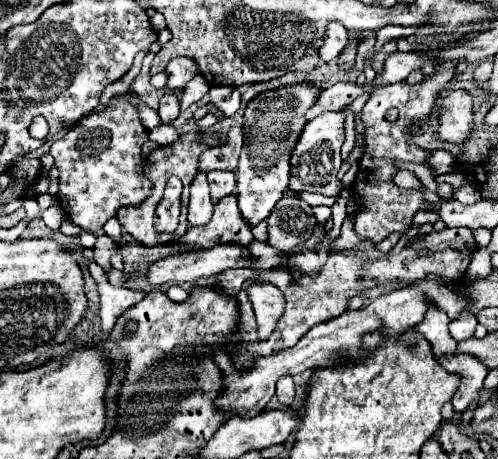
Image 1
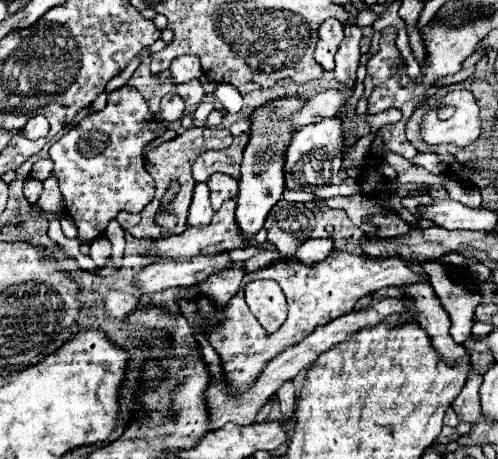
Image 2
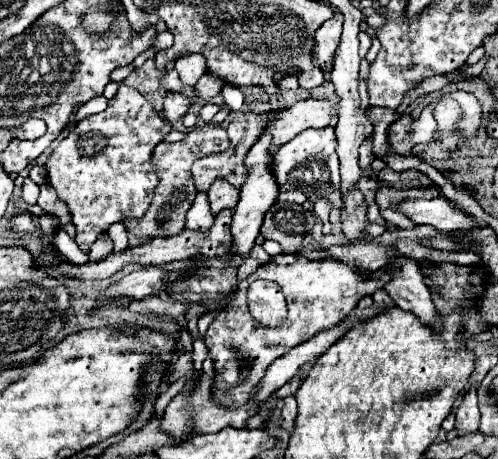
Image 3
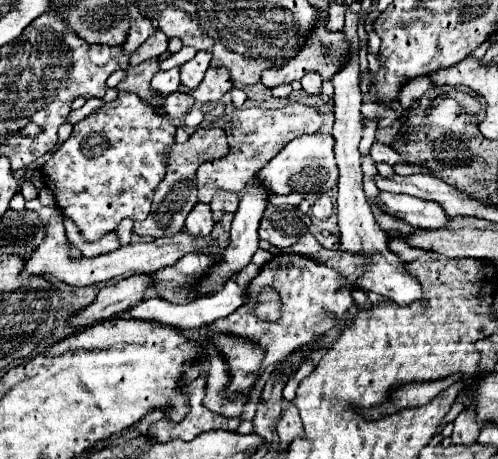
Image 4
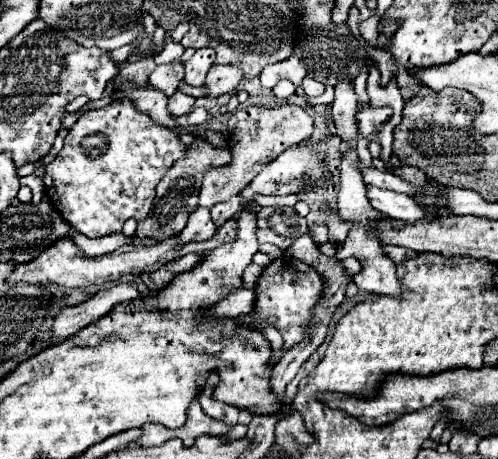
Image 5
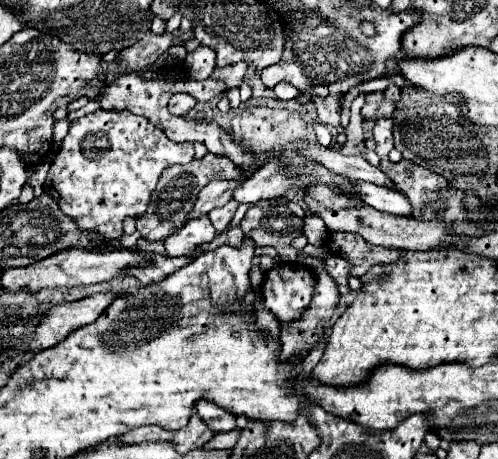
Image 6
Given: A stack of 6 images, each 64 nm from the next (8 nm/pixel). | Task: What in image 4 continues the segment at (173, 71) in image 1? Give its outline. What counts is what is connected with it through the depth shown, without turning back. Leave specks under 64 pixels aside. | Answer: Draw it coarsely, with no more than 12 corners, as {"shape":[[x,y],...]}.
{"shape":[[196,52],[180,66],[182,84],[196,88],[202,82],[210,52]]}

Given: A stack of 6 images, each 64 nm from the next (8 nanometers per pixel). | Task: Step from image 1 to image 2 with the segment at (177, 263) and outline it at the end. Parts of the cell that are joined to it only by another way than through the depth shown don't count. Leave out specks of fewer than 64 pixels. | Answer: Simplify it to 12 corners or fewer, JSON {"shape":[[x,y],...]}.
{"shape":[[230,252],[158,260],[134,280],[144,294],[200,284],[230,266]]}

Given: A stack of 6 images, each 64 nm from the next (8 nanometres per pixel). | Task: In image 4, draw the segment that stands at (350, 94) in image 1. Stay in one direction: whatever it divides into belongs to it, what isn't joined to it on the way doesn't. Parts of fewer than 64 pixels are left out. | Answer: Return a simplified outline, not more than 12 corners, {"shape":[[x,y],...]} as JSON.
{"shape":[[320,108],[236,110],[228,156],[196,170],[198,200],[242,192],[290,140],[318,132]]}

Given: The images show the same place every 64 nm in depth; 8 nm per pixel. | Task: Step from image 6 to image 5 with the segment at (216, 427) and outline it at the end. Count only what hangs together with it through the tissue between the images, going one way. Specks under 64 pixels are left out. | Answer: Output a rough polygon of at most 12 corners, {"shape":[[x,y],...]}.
{"shape":[[210,372],[200,394],[200,406],[208,416],[238,422],[240,410],[212,398],[218,376]]}

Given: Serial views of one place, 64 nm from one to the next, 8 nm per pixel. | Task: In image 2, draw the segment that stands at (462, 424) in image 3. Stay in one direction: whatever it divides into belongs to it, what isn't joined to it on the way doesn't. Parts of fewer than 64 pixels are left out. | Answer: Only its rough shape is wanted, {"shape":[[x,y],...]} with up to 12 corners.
{"shape":[[470,366],[462,392],[452,402],[458,420],[474,424],[480,414],[482,374]]}

